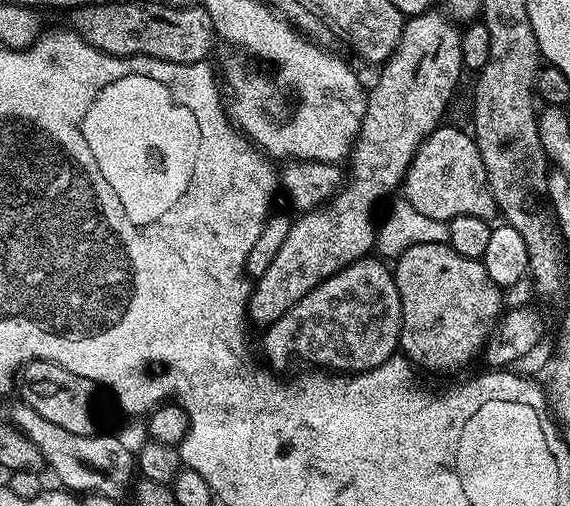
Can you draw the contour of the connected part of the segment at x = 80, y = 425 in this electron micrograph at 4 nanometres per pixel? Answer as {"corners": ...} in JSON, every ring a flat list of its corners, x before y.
{"corners":[[34,359,32,363,26,363,17,376,18,398,27,403,46,420,61,425,77,434,96,434,99,423,99,407,95,404,95,391,97,385,89,381,83,375,73,373,65,369,61,364,48,359]]}

